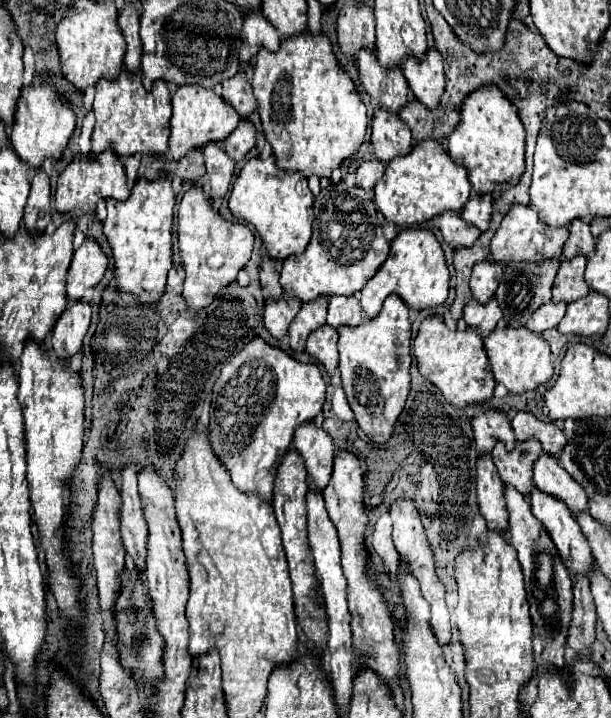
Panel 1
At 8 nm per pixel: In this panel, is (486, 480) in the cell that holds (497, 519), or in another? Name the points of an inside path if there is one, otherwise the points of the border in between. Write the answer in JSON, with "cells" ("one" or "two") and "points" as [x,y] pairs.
{"cells":"one","points":[[492,491]]}

